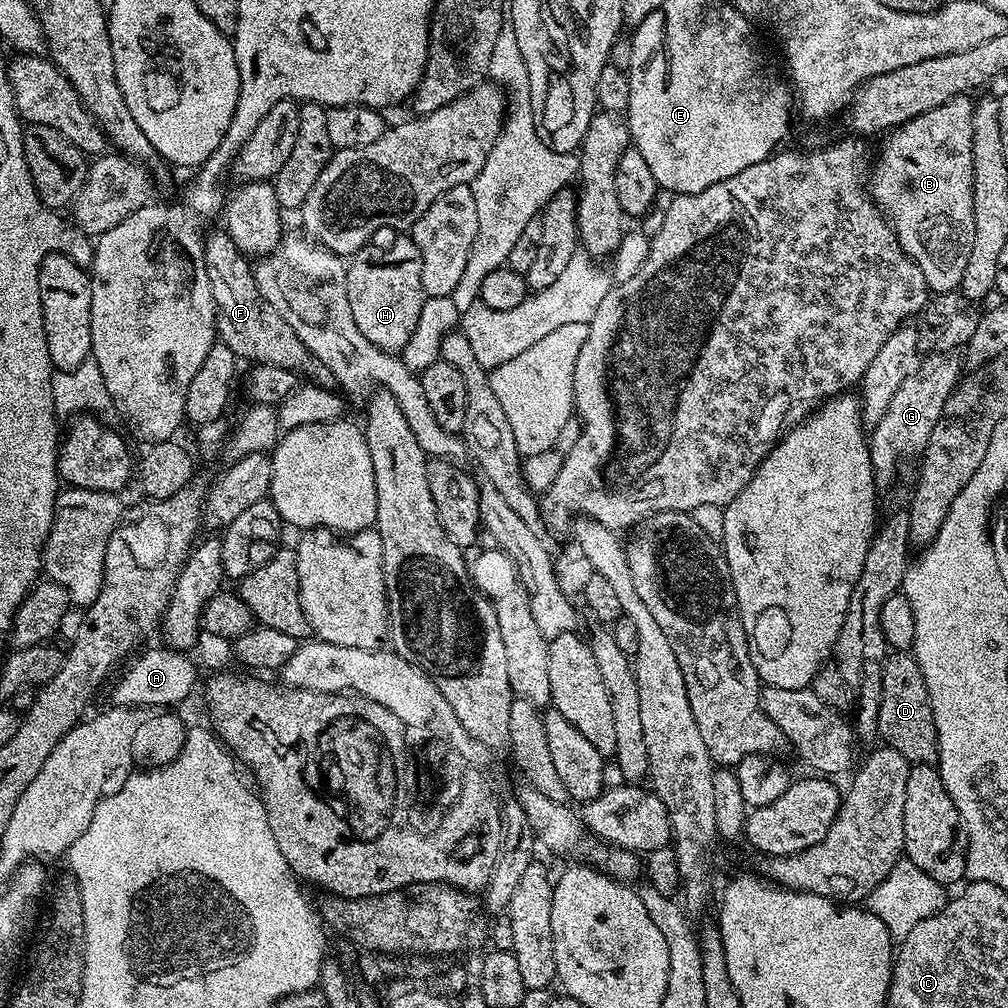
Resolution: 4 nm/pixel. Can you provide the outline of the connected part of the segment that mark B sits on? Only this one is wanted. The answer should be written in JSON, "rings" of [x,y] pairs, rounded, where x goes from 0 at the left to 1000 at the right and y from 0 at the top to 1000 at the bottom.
{"rings":[[[951,94],[937,104],[923,109],[914,115],[907,116],[893,126],[887,127],[876,136],[877,144],[873,152],[868,152],[867,166],[863,171],[863,193],[870,206],[881,215],[881,221],[889,228],[889,235],[895,248],[905,258],[909,259],[911,268],[919,276],[922,287],[926,291],[947,290],[954,280],[954,271],[958,268],[958,259],[962,257],[962,244],[966,241],[966,188],[964,188],[964,142],[966,141],[966,125],[964,124],[964,109],[966,103],[959,94]]]}

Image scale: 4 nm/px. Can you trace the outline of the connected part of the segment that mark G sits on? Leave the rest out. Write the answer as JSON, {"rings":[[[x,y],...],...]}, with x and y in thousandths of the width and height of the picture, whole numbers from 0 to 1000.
{"rings":[[[930,350],[925,353],[896,377],[883,397],[882,406],[864,426],[864,462],[872,485],[877,486],[886,480],[893,460],[902,448],[916,449],[918,442],[922,440],[924,428],[934,415],[935,405],[953,376],[954,359],[949,352]]]}

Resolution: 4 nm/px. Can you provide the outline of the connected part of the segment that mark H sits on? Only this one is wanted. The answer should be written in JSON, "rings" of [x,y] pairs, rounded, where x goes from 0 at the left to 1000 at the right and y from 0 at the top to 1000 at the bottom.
{"rings":[[[407,236],[393,238],[382,246],[362,244],[344,259],[343,288],[347,292],[347,308],[355,327],[381,349],[397,351],[407,338],[415,321],[422,297],[419,288],[419,256],[415,244]]]}

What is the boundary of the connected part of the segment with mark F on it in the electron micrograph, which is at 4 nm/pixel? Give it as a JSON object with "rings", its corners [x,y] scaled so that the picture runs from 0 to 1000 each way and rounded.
{"rings":[[[207,229],[203,233],[202,259],[204,272],[208,276],[208,288],[212,292],[217,340],[228,343],[228,347],[232,347],[239,358],[280,363],[318,385],[334,384],[331,371],[327,371],[327,367],[323,367],[323,363],[315,359],[315,355],[312,355],[308,347],[304,347],[300,335],[292,331],[284,315],[280,315],[280,312],[276,312],[276,308],[272,308],[272,304],[268,304],[268,300],[260,296],[260,292],[254,287],[254,275],[247,255],[242,254],[236,244],[232,244],[225,229]]]}

